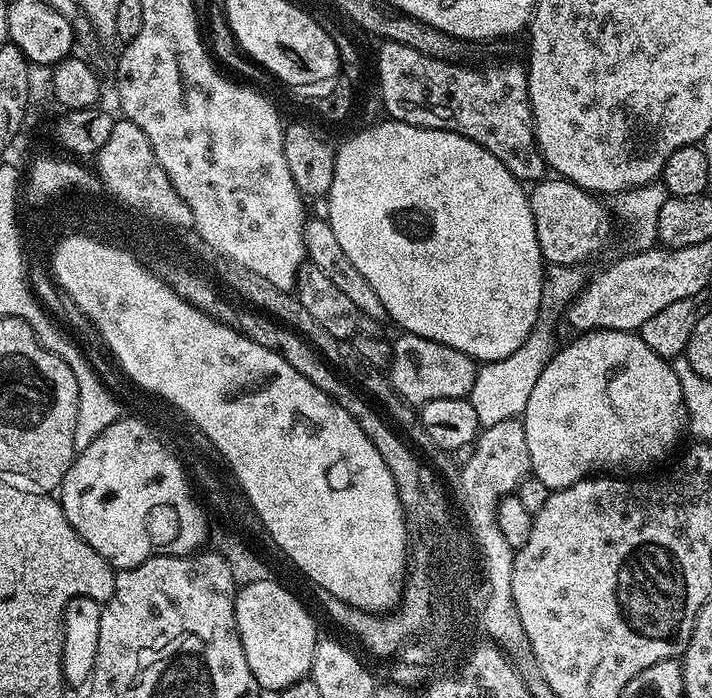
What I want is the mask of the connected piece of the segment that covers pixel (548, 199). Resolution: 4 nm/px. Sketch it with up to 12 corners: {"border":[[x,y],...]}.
{"border":[[563,178],[528,192],[552,266],[580,266],[612,232],[597,197]]}

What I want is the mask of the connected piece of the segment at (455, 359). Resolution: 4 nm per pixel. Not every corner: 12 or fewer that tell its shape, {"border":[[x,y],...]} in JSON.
{"border":[[400,334],[386,375],[404,403],[467,397],[477,361]]}

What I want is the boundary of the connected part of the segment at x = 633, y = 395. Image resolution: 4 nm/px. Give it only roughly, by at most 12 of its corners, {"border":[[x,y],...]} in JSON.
{"border":[[636,332],[555,353],[523,414],[545,489],[640,474],[688,427]]}

